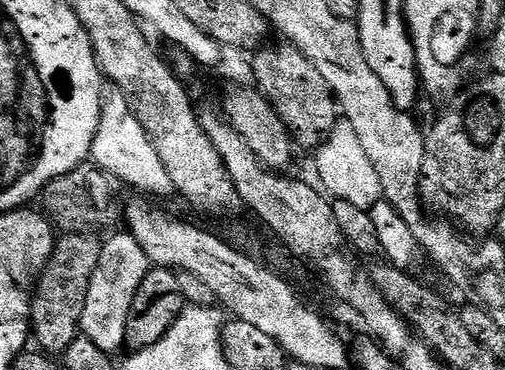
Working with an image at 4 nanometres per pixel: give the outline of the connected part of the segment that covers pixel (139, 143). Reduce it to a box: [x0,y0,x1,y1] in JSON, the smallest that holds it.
[92,93,174,195]

